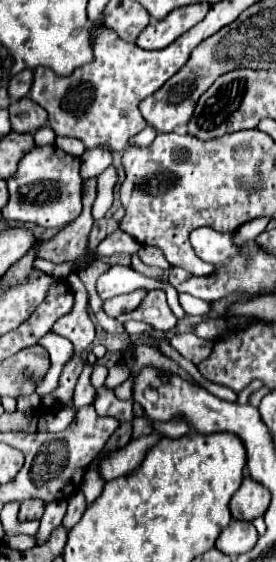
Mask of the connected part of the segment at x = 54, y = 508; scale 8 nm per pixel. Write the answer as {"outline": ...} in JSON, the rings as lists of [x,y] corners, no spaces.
{"outline":[[[67,502],[45,504],[45,512],[43,512],[43,518],[41,518],[41,528],[39,528],[39,534],[37,534],[37,542],[45,540],[45,536],[49,536],[49,532],[63,522],[65,512],[67,512]]]}

